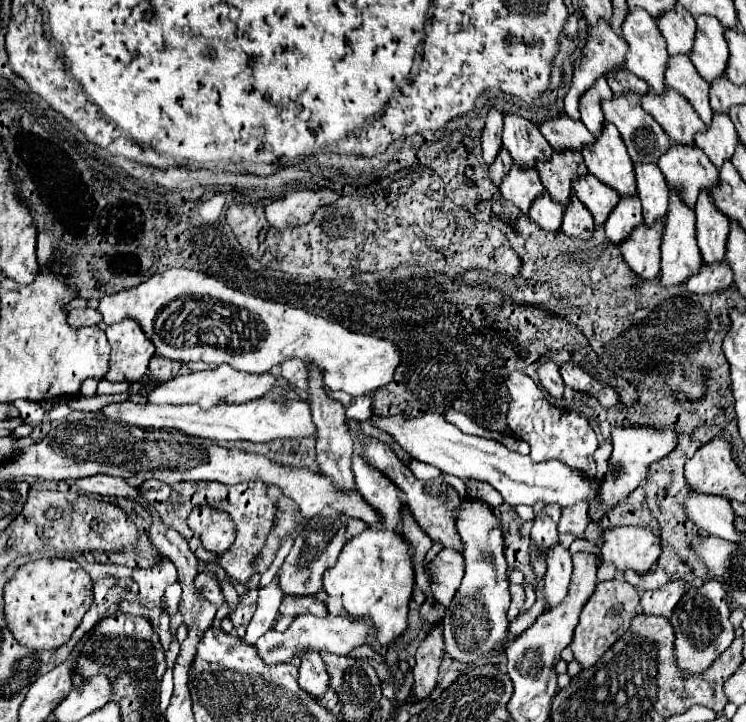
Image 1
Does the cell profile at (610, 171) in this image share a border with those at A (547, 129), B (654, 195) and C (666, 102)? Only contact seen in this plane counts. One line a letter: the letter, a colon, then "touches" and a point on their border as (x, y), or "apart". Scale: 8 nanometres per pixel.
A: touches (590, 144)
B: touches (635, 179)
C: apart

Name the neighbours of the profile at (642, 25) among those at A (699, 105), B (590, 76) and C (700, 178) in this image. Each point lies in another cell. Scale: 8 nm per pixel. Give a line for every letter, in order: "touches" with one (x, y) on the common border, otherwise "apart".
A: touches (665, 72)
B: touches (627, 53)
C: apart

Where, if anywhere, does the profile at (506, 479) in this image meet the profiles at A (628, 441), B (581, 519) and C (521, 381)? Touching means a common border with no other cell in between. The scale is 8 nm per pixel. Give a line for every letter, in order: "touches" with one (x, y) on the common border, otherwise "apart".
A: touches (599, 493)
B: touches (578, 503)
C: touches (562, 462)

